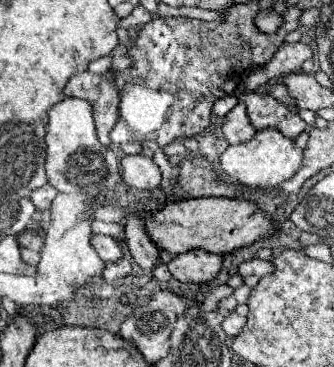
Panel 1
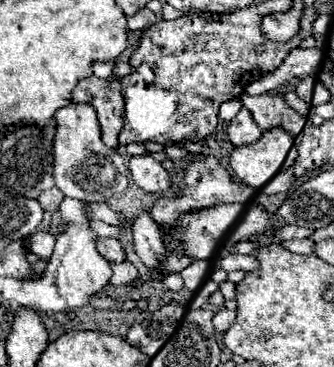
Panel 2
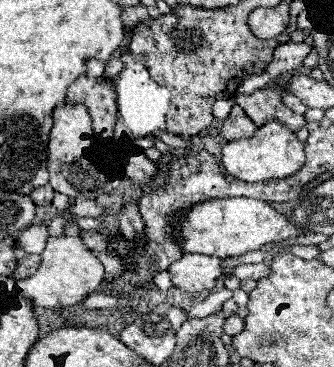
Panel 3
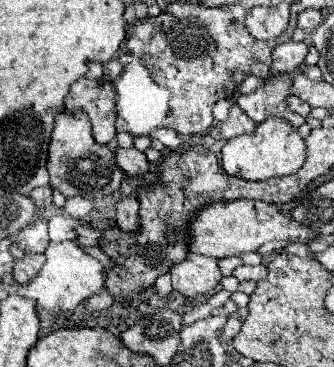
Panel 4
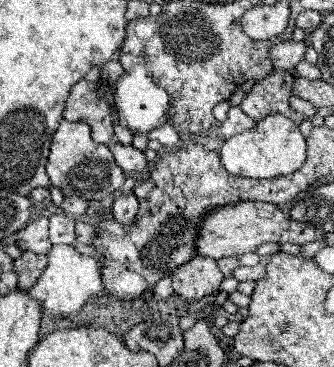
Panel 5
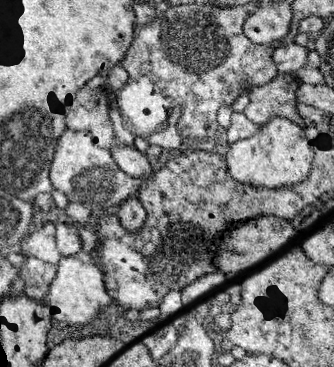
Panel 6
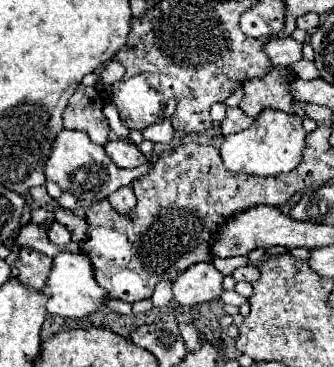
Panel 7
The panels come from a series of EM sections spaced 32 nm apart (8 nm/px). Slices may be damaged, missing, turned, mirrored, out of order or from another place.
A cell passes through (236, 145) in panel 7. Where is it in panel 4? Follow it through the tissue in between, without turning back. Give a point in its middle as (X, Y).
(274, 149)

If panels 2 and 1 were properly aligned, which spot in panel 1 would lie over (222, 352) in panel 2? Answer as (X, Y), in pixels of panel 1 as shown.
(231, 356)

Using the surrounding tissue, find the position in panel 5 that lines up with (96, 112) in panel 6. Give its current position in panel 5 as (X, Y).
(93, 108)

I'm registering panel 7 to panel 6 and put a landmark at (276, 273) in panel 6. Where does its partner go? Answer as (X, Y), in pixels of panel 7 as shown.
(285, 285)

